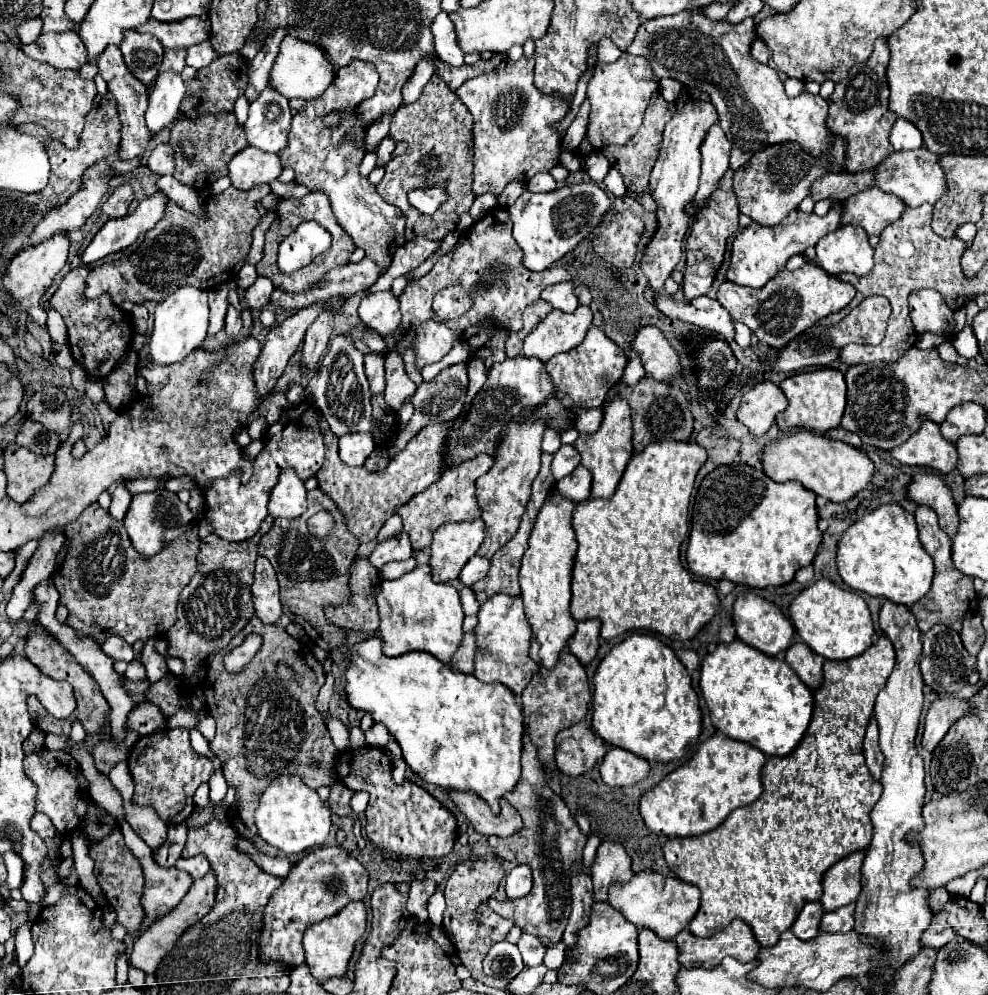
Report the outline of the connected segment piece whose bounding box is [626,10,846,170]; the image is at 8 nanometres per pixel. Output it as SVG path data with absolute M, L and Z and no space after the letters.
M686 10L644 22L626 52L648 58L658 78L674 78L710 94L720 116L718 124L732 142L730 170L740 168L756 152L782 142L796 142L812 158L828 158L828 170L844 170L846 142L826 126L828 102L808 92L788 98L778 72L752 58L750 44L754 38L752 18L740 24L708 22L700 10Z

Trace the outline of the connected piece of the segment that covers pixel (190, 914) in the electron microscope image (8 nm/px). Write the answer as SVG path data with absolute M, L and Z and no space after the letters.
M210 870L210 874L206 874L204 878L200 880L194 880L188 894L182 898L182 902L170 912L166 914L164 918L156 920L152 926L148 926L134 942L134 948L132 948L132 954L128 956L128 966L132 968L138 968L142 970L144 974L152 974L156 970L156 966L160 964L160 958L164 958L164 954L168 954L168 950L172 950L172 946L176 944L176 938L180 938L180 934L192 926L192 922L198 922L210 908L212 908L212 902L214 902L214 896L216 896L216 878Z

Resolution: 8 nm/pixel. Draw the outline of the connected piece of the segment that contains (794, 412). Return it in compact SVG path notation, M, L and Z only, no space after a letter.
M822 368L822 370L796 374L796 376L782 380L780 388L784 390L788 398L788 408L776 416L776 424L780 430L808 428L808 430L822 434L840 426L840 418L846 406L846 382L840 370Z

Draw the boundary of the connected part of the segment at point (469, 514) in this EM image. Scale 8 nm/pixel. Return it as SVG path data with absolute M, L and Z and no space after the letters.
M480 454L476 460L468 460L462 466L448 470L438 482L434 482L424 494L414 496L408 504L404 504L398 514L404 520L404 530L410 534L414 550L422 550L430 546L432 534L438 526L446 522L468 522L480 518L480 508L476 506L476 494L474 494L474 482L478 476L482 476L486 470L492 468L494 458Z

